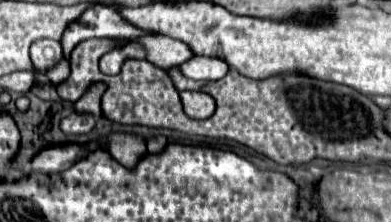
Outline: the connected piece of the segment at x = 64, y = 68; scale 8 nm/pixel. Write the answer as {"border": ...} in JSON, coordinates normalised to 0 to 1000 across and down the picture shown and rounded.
{"border":[[[159,270],[143,306],[133,306],[133,324],[118,324],[118,342],[123,342],[123,360],[128,360],[138,387],[148,387],[148,378],[159,378],[164,360],[174,360],[174,342],[179,342],[179,288],[174,288],[169,270]]]}

